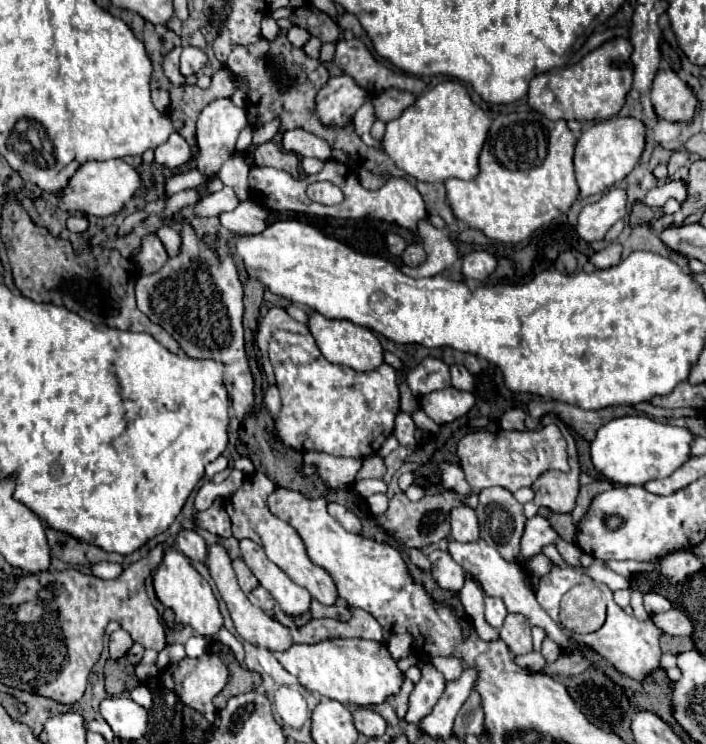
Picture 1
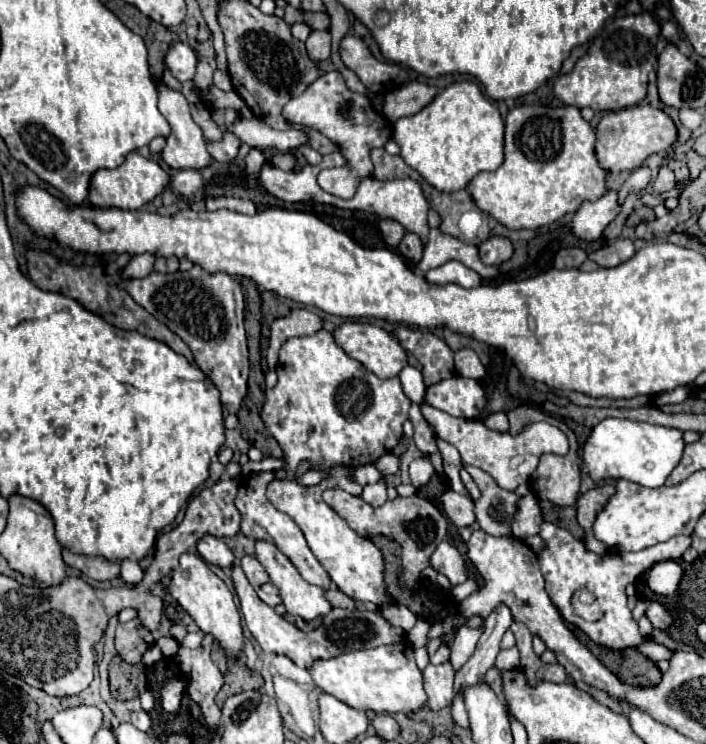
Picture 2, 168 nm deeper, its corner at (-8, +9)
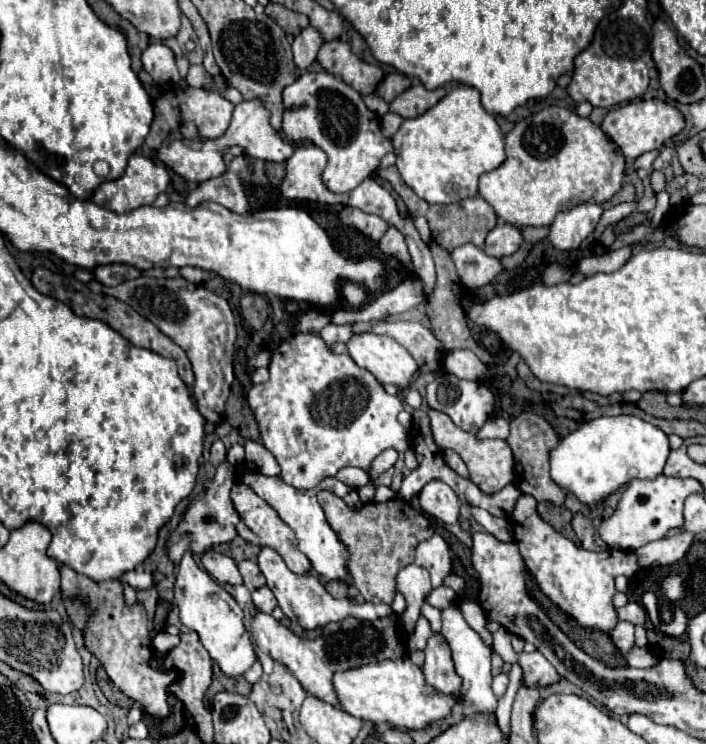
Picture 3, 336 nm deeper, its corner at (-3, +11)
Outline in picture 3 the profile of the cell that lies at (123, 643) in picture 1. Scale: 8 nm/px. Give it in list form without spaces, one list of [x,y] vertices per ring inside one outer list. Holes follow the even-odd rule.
[[[61,564],[61,592],[67,596],[83,596],[89,600],[97,612],[91,614],[87,636],[85,636],[85,646],[89,648],[91,654],[95,654],[101,664],[105,666],[111,682],[115,682],[125,696],[141,702],[145,712],[151,716],[165,718],[169,716],[171,708],[167,704],[169,698],[169,686],[173,680],[177,680],[175,670],[159,671],[149,668],[149,658],[151,658],[151,636],[147,628],[147,614],[141,604],[135,604],[131,608],[125,606],[123,602],[123,586],[119,580],[105,580],[105,582],[95,582],[89,580],[89,576],[75,572],[73,568]]]

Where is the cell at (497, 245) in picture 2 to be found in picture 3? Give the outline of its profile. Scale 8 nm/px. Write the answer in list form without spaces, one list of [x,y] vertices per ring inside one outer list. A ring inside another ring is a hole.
[[[499,224],[489,232],[483,252],[489,256],[503,258],[513,254],[519,248],[519,244],[521,244],[521,232],[511,224]]]

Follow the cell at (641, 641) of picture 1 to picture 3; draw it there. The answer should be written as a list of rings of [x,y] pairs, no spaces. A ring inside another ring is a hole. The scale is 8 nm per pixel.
[[[523,494],[517,500],[511,526],[517,534],[515,542],[519,552],[535,576],[541,592],[557,604],[565,614],[573,616],[581,628],[611,632],[617,626],[617,610],[613,606],[615,596],[615,576],[633,576],[641,566],[637,564],[635,552],[625,550],[603,550],[603,552],[589,552],[581,546],[575,546],[569,538],[555,532],[547,522],[543,522],[537,514],[537,500],[533,496]]]

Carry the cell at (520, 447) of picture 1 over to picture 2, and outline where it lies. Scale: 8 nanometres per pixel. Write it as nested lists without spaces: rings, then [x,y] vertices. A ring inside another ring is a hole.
[[[430,404],[422,406],[422,414],[432,424],[436,436],[446,440],[460,452],[464,464],[472,464],[472,466],[488,472],[496,480],[496,484],[508,492],[514,492],[520,484],[526,484],[530,480],[530,474],[536,470],[538,460],[544,452],[566,454],[566,450],[568,450],[568,440],[566,440],[564,432],[546,422],[526,426],[518,436],[510,436],[510,434],[500,434],[494,430],[488,430],[480,420],[468,422],[462,418],[454,418]]]

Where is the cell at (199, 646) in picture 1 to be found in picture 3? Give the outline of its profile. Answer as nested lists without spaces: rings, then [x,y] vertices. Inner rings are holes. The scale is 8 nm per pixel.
[[[159,632],[155,638],[153,638],[153,648],[157,650],[157,652],[163,652],[163,654],[167,654],[167,652],[171,652],[177,644],[181,642],[181,636],[173,636],[173,634],[169,634],[169,632]]]

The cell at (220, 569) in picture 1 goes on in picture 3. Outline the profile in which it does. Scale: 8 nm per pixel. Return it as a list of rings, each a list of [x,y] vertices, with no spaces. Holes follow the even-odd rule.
[[[257,610],[251,620],[251,636],[259,650],[263,654],[269,654],[273,660],[287,666],[295,678],[301,682],[301,686],[311,692],[313,696],[337,706],[337,696],[331,684],[331,676],[339,670],[355,668],[361,664],[369,664],[375,660],[385,658],[401,658],[407,654],[407,632],[401,624],[401,618],[397,614],[389,618],[377,618],[377,620],[357,620],[353,616],[347,616],[339,622],[329,622],[323,628],[323,634],[315,640],[303,640],[295,636],[289,628],[285,628],[281,622],[277,622],[271,614],[265,614]]]

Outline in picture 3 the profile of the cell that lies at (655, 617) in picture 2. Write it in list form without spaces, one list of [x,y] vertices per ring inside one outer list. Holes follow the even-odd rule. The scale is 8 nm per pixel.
[[[629,602],[623,608],[617,608],[619,620],[627,620],[631,624],[645,624],[647,616],[645,616],[645,608],[639,606],[639,602]]]

